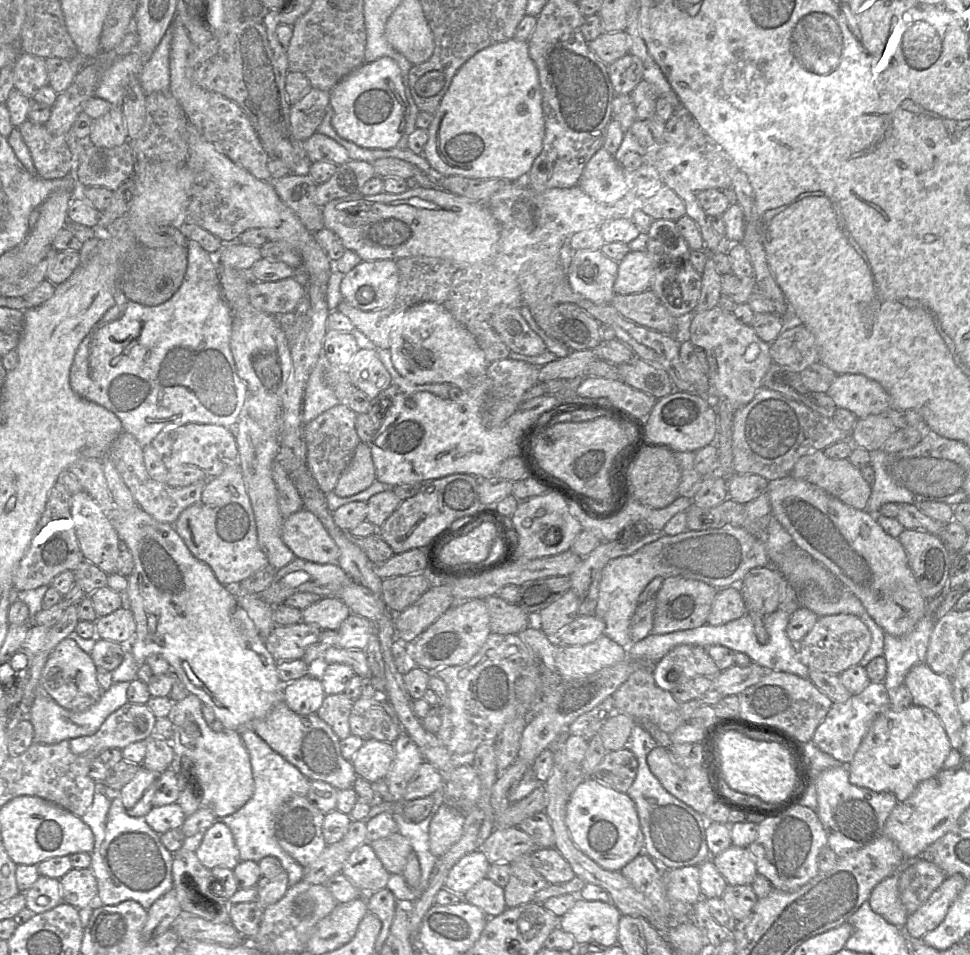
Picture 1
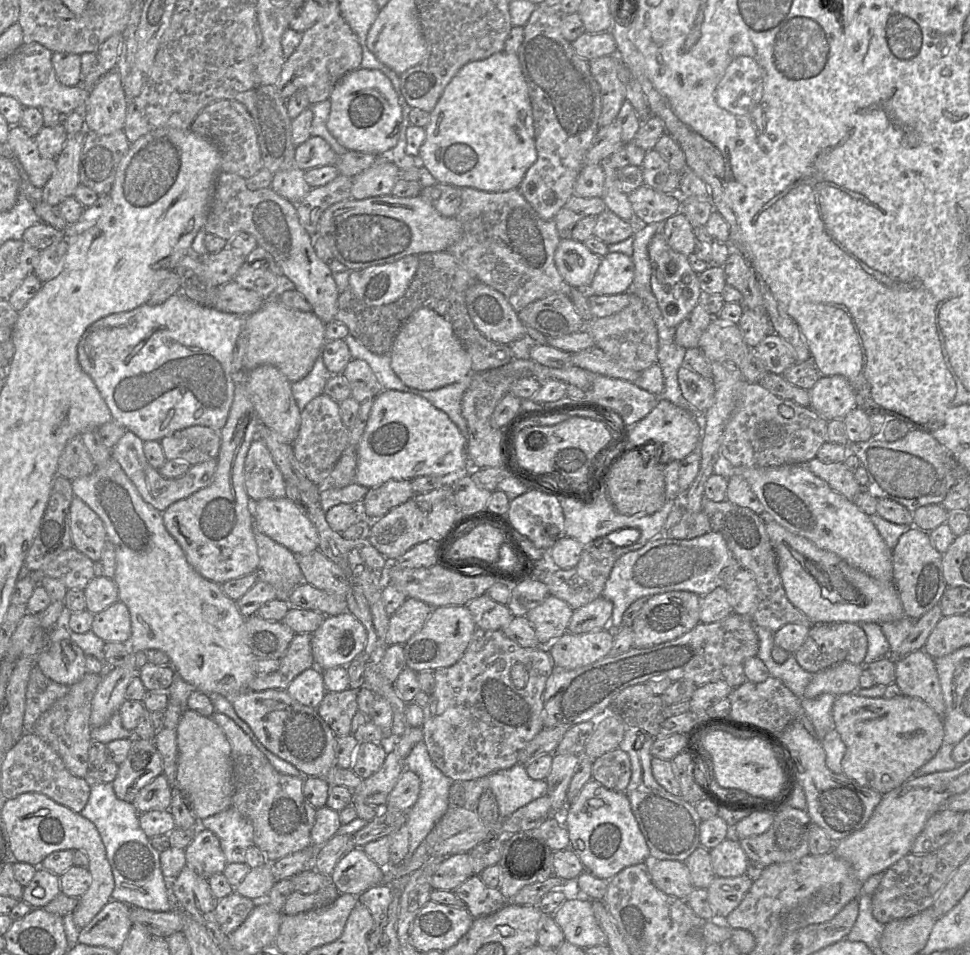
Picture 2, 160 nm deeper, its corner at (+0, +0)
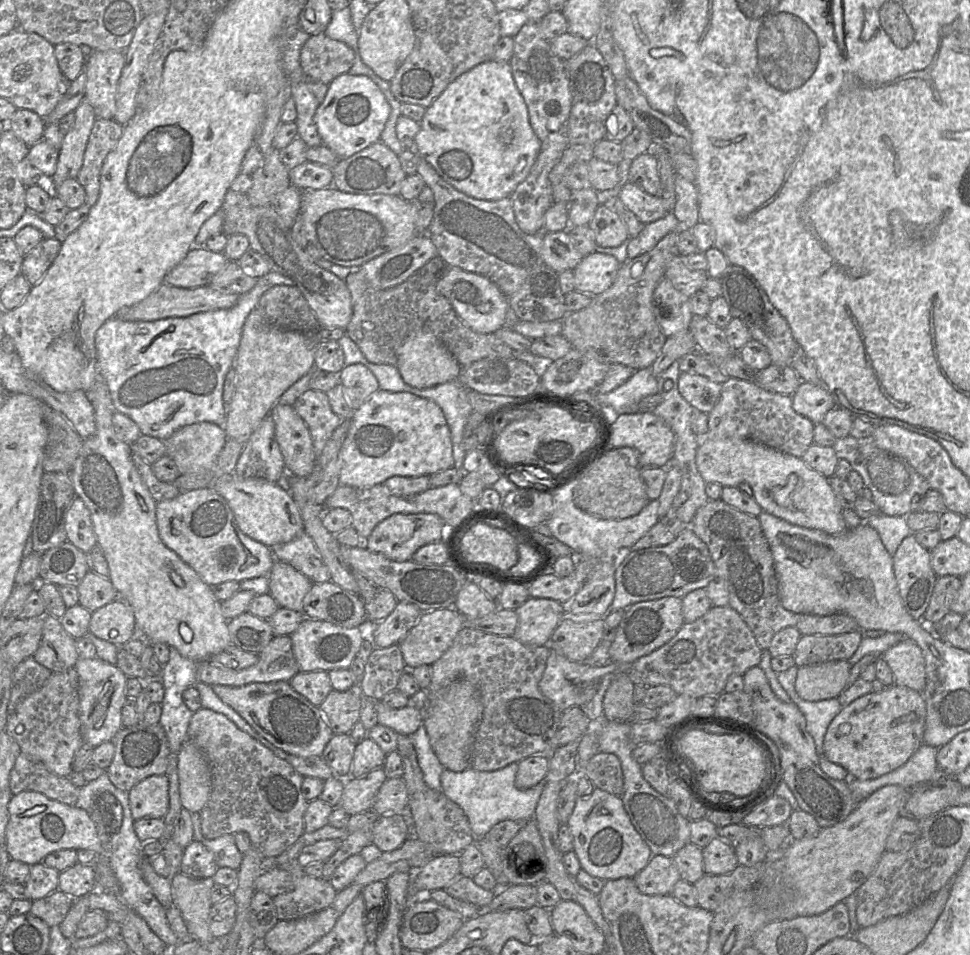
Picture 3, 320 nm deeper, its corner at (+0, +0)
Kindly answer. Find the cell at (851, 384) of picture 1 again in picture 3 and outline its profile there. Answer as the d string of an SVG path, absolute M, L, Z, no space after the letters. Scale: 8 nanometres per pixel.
M803 380L791 397L793 409L814 424L822 423L825 414L836 406L832 394L825 386Z

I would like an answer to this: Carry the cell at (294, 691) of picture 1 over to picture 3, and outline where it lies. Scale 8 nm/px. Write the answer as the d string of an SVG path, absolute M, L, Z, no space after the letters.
M323 670L298 672L289 683L296 692L317 707L332 690L328 672Z

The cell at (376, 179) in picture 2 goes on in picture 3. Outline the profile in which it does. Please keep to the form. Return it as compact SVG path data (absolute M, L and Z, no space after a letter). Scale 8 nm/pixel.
M380 140L349 158L339 159L332 172L334 188L360 195L399 195L401 183L407 176L401 168L398 156Z

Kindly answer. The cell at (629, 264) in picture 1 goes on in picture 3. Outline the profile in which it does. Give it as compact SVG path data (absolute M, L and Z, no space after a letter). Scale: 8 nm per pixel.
M592 252L585 255L573 269L574 290L596 296L613 283L620 267L612 255Z

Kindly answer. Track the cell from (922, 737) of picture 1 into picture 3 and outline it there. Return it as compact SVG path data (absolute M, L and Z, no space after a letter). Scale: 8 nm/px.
M894 684L881 692L863 695L842 708L828 726L823 754L829 761L844 767L850 778L876 779L905 764L923 744L925 722L926 703L922 692Z

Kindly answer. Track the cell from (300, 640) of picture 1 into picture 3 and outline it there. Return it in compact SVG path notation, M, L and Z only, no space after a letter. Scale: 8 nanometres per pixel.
M244 612L228 621L232 645L243 651L259 654L274 637L268 620Z

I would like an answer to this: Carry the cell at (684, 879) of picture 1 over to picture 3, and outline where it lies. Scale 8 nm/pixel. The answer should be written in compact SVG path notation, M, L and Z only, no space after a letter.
M653 855L638 874L633 877L638 890L646 895L671 895L675 884L681 879L678 868L672 857Z

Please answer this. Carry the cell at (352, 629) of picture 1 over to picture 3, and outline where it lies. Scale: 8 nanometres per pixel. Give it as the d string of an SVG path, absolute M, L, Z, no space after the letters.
M305 617L297 629L290 634L290 639L299 672L310 672L349 669L366 636L368 636L367 632L359 627L345 628L330 622Z

